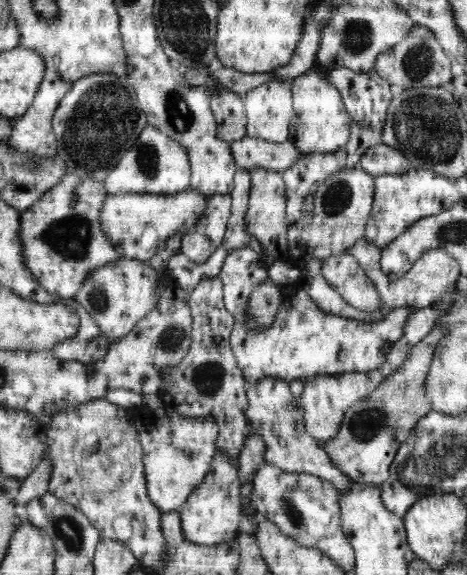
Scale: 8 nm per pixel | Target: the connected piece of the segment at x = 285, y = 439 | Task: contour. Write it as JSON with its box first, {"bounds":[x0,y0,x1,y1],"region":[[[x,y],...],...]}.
{"bounds":[247,377,354,496],"region":[[[264,377],[257,384],[248,386],[247,399],[247,434],[255,432],[262,437],[266,445],[265,464],[276,465],[288,473],[320,477],[332,483],[340,496],[354,485],[352,478],[336,468],[323,445],[306,432],[303,409],[290,392],[288,381],[281,377]]]}

